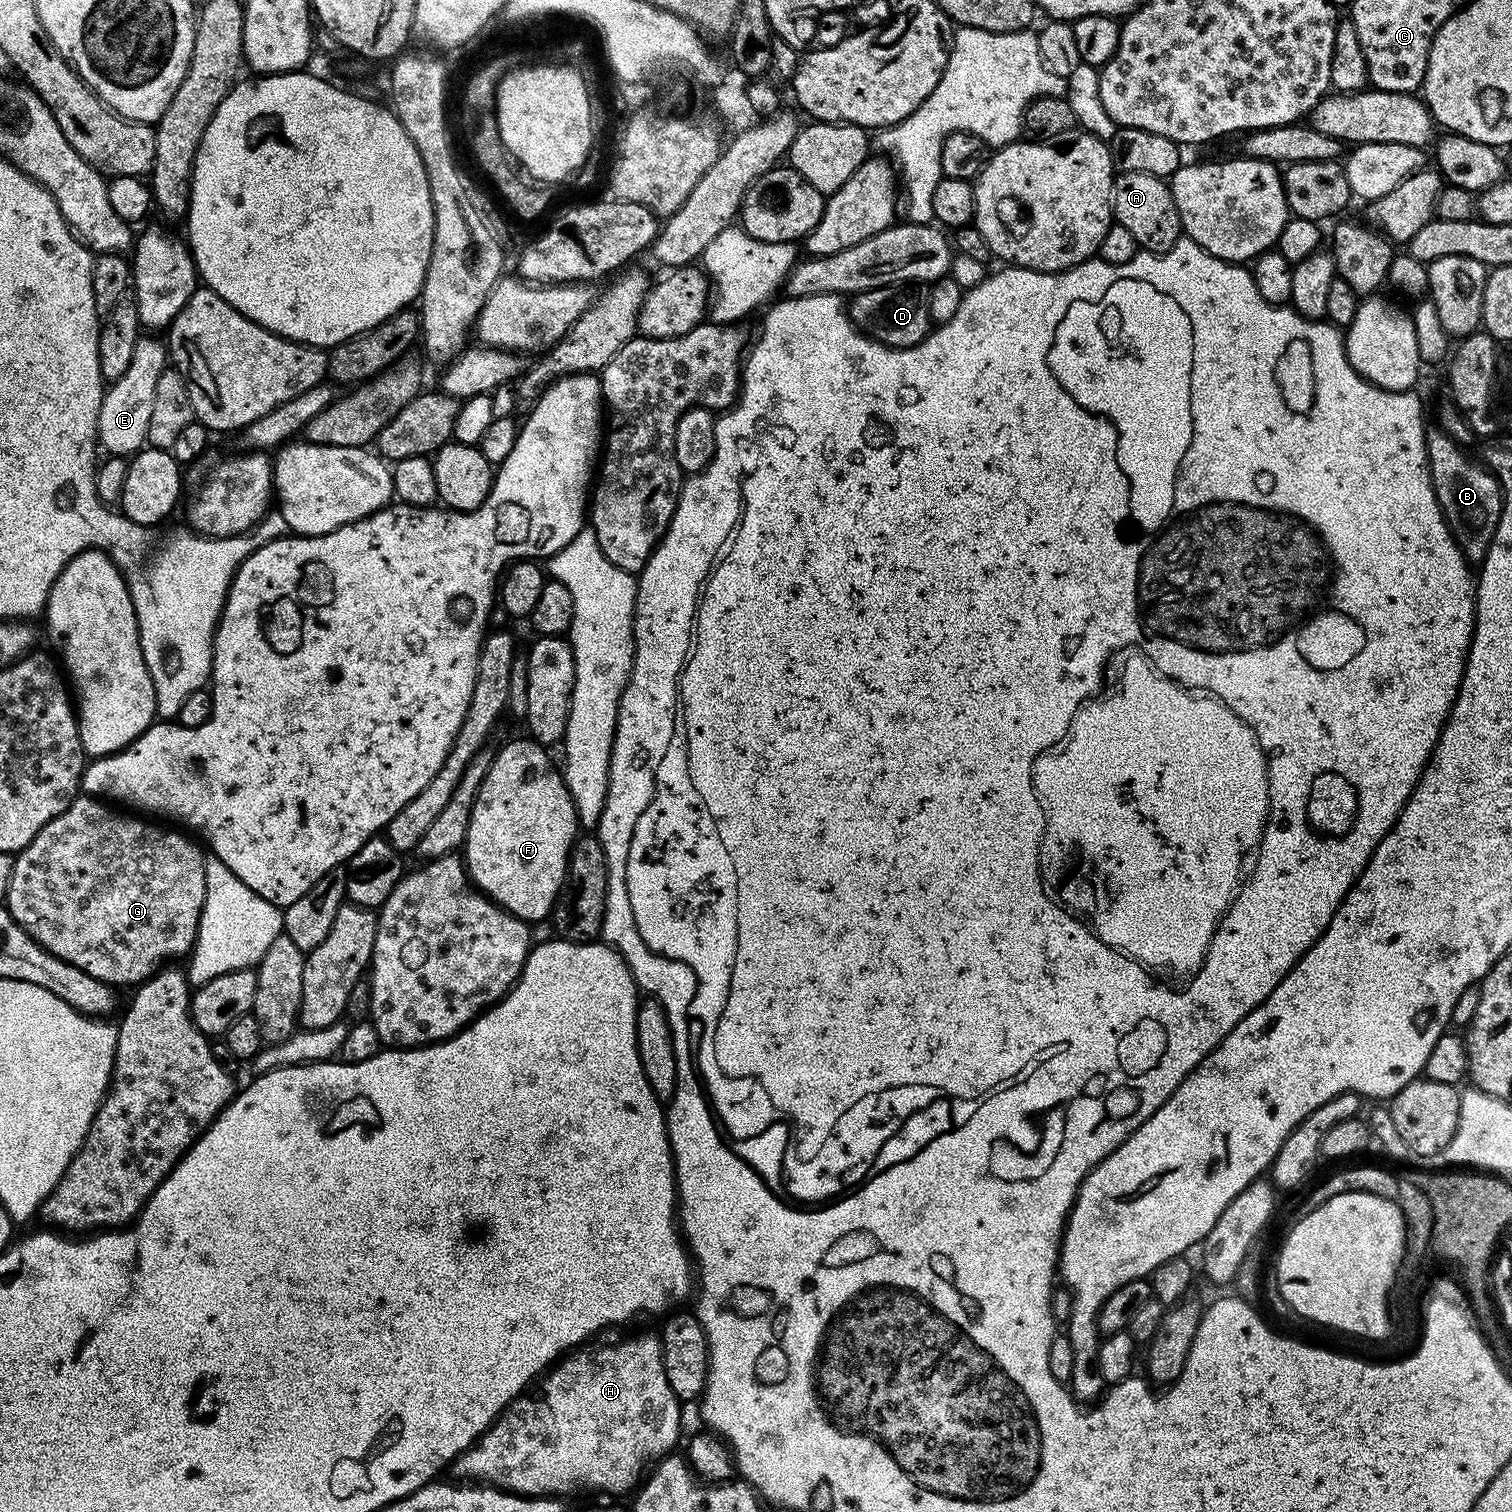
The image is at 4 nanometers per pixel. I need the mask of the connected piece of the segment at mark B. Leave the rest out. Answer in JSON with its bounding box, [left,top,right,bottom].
[1424,426,1504,566]

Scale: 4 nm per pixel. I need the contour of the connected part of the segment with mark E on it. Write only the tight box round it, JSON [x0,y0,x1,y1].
[97,335,168,456]

